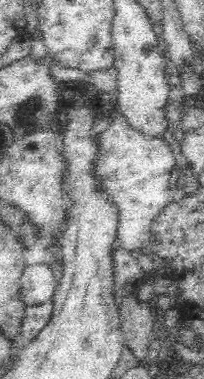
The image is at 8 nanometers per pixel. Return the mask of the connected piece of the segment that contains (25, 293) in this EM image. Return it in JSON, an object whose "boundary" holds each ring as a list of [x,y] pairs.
{"boundary":[[[47,264],[25,267],[21,276],[20,297],[25,305],[51,301],[57,288],[57,272]]]}

